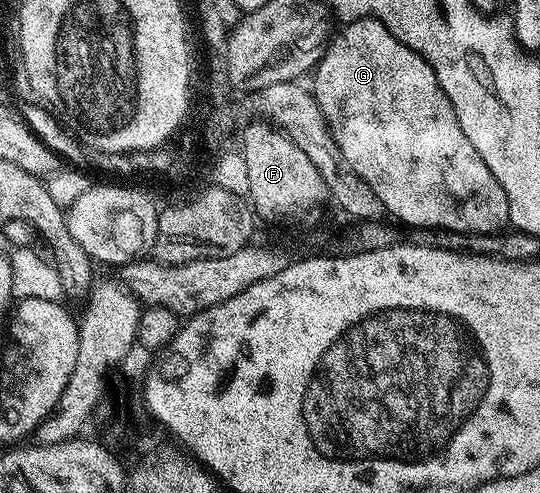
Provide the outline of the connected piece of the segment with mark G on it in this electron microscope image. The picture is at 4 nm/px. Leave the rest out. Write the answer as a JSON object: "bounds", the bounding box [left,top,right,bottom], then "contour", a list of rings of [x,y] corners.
{"bounds":[310,19,508,235],"contour":[[[353,19],[345,22],[341,27],[344,28],[341,31],[339,28],[331,36],[330,42],[321,54],[319,63],[314,68],[310,90],[322,109],[334,141],[338,141],[338,149],[342,149],[342,157],[346,157],[346,161],[350,161],[350,169],[354,169],[354,173],[358,173],[358,177],[362,177],[362,181],[366,181],[366,185],[370,185],[370,189],[374,189],[374,193],[378,193],[378,201],[382,201],[385,212],[389,216],[392,214],[393,220],[401,219],[404,225],[464,231],[468,235],[490,235],[499,232],[500,226],[505,226],[508,223],[506,193],[502,193],[502,185],[498,185],[494,173],[490,173],[490,169],[486,169],[486,161],[482,161],[482,157],[478,157],[478,149],[474,149],[474,145],[470,145],[466,133],[462,133],[462,125],[458,125],[458,117],[454,117],[454,105],[450,105],[450,97],[446,97],[446,93],[442,93],[442,85],[438,85],[438,77],[434,77],[434,69],[430,69],[427,61],[418,53],[414,53],[414,49],[402,45],[402,41],[398,41],[398,37],[394,37],[394,33],[390,33],[390,29],[386,29],[386,25],[382,25],[382,21]]]}

